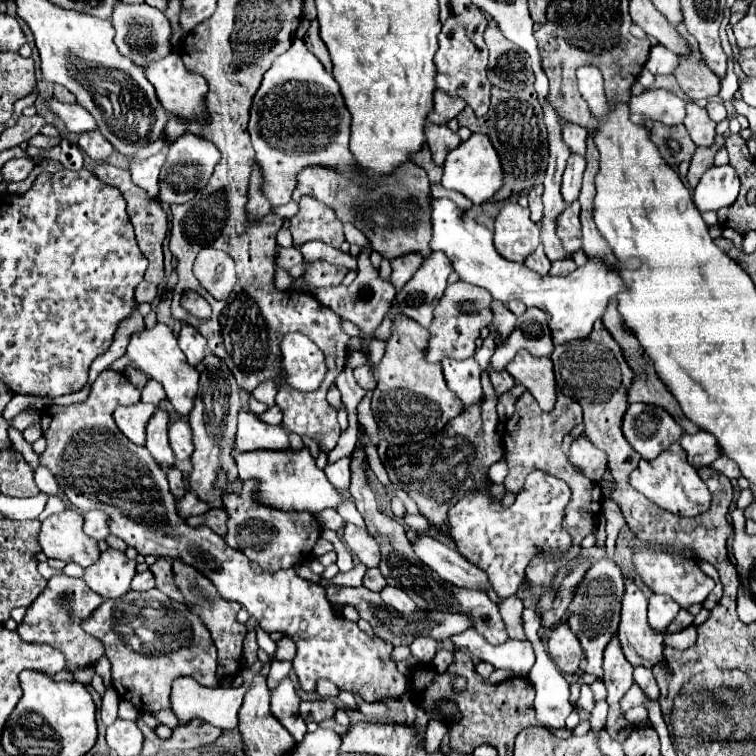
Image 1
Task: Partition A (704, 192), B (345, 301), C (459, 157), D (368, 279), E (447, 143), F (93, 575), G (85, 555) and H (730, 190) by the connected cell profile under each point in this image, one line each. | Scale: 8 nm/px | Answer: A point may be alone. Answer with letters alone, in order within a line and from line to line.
A H
B D
C
E
F
G

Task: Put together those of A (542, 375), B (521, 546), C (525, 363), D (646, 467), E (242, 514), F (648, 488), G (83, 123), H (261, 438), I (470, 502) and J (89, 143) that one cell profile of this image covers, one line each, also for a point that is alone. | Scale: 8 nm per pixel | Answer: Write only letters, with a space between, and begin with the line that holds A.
A C
B I
D F
E
G
H
J

